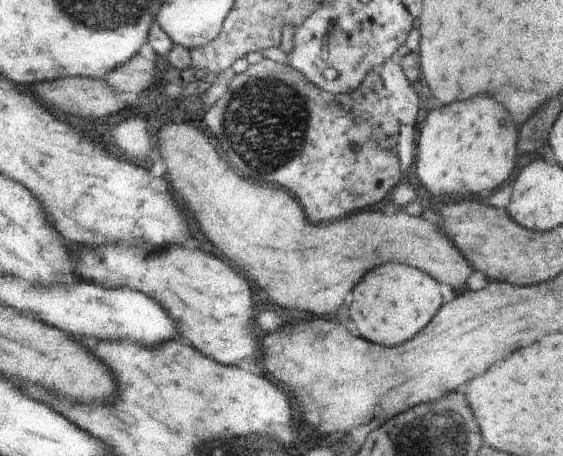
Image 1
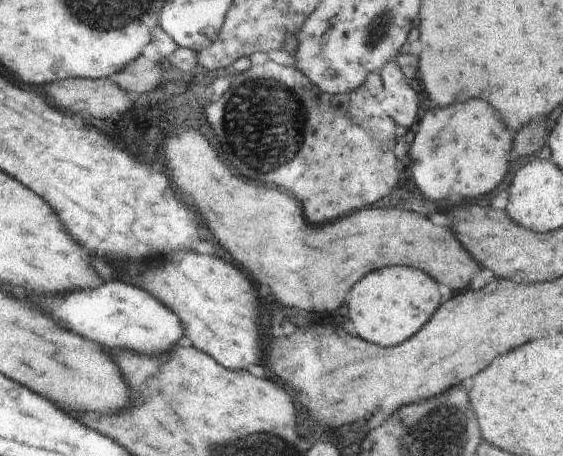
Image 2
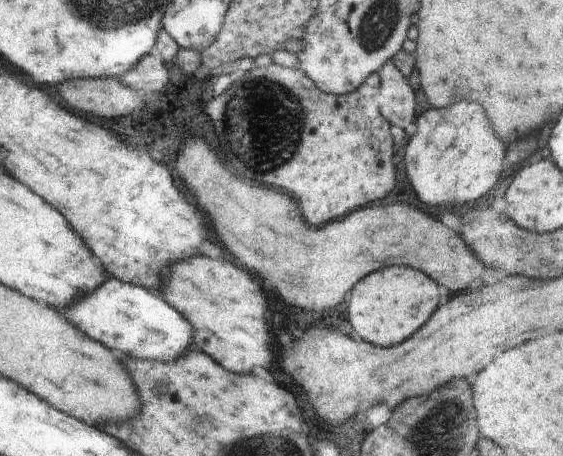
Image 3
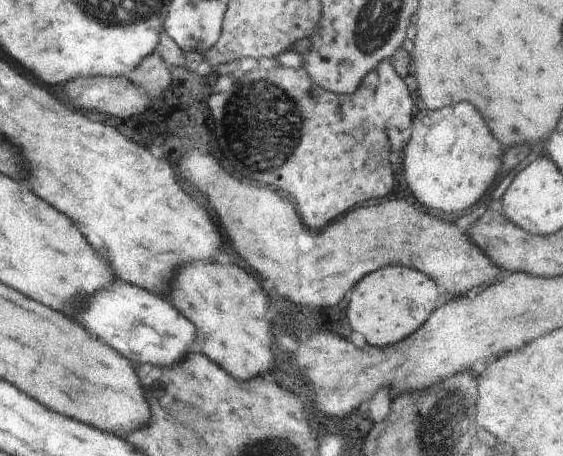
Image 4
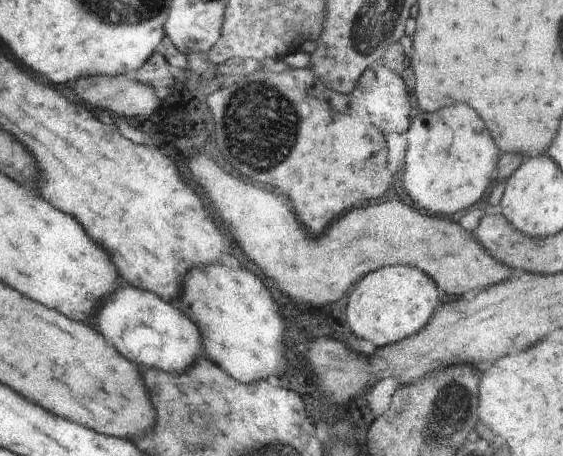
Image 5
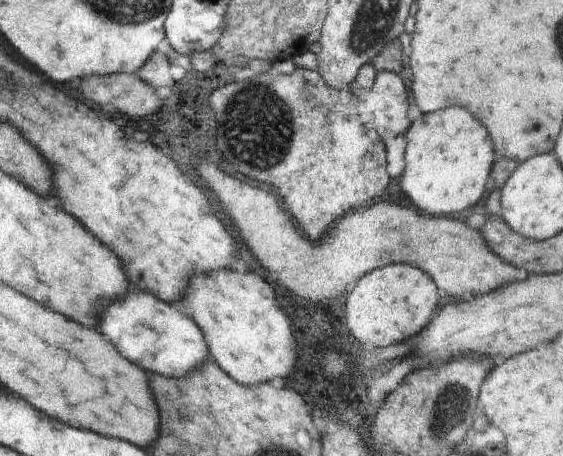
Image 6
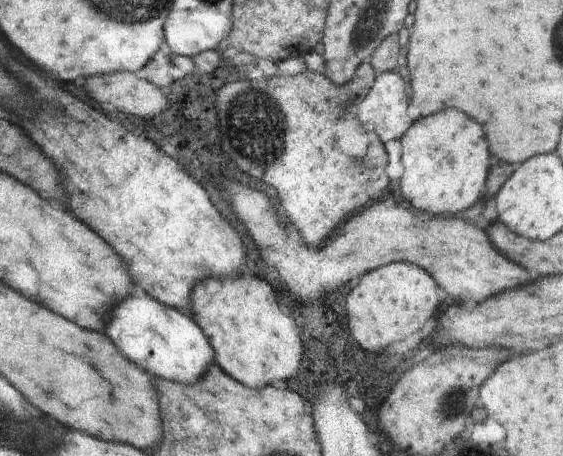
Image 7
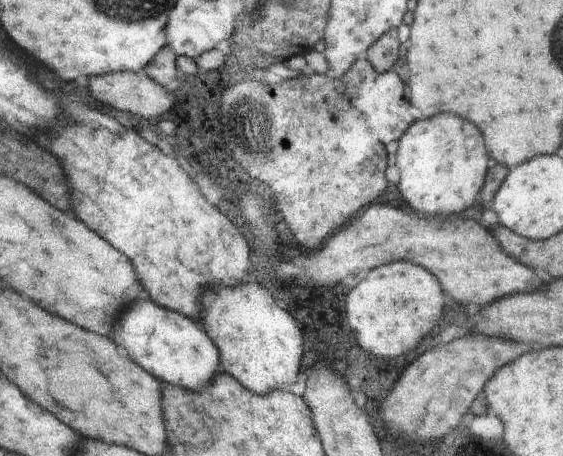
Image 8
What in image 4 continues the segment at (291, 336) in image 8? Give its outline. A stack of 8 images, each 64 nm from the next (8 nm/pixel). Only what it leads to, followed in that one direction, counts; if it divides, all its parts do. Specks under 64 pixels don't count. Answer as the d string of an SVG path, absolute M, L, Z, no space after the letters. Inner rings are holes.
M216 260L192 262L190 266L182 266L182 274L174 278L174 290L170 290L170 294L166 294L165 298L168 298L197 327L198 350L234 375L234 378L240 378L242 381L250 380L272 368L274 332L272 332L272 320L268 318L268 296L264 294L260 282L244 268L236 264L222 266Z

